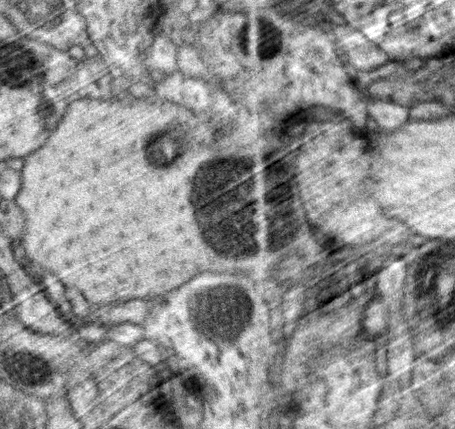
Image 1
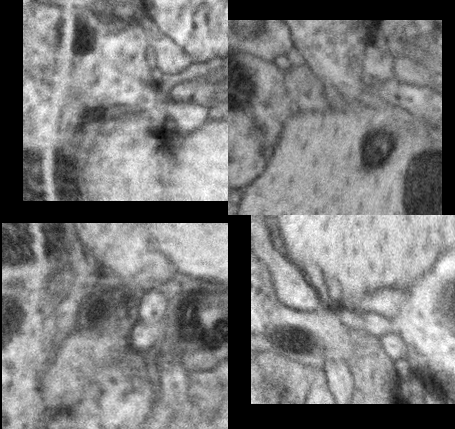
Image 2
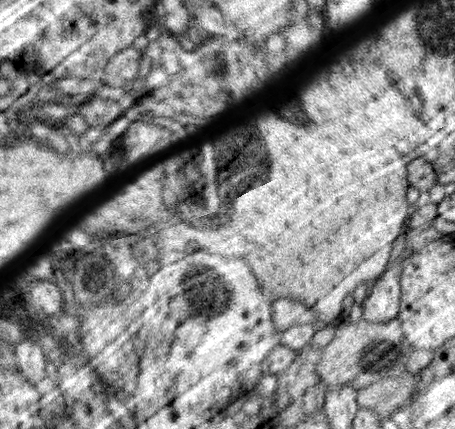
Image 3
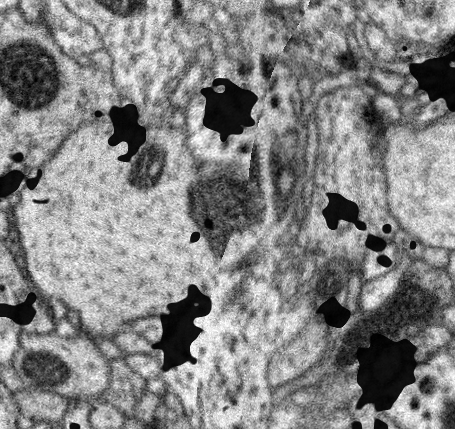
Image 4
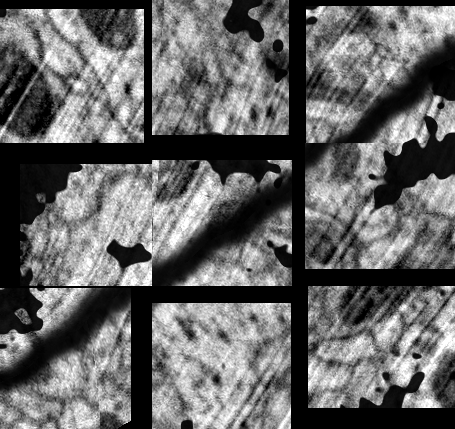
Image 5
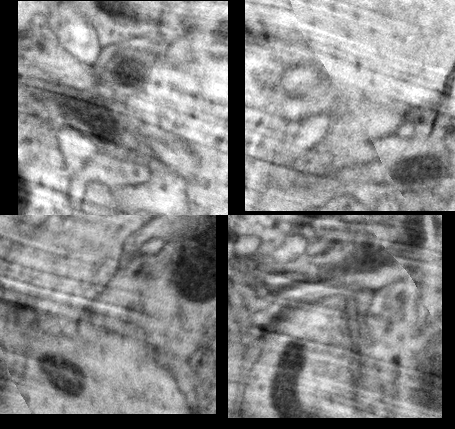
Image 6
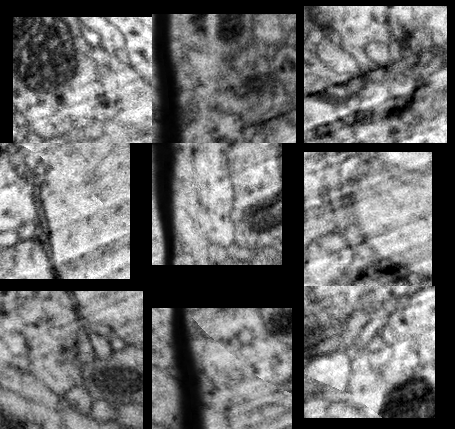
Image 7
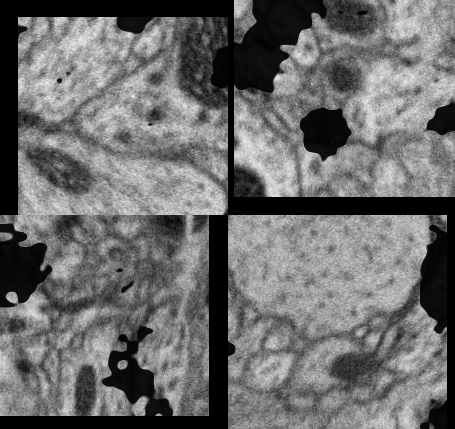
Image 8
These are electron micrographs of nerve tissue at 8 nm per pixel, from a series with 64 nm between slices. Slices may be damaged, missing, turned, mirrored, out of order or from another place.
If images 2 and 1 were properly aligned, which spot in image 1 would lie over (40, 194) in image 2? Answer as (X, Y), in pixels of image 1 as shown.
(250, 203)

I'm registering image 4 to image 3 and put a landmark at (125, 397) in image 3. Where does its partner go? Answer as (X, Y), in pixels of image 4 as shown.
(279, 390)

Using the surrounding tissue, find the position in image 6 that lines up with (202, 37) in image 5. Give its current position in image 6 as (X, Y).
(15, 267)

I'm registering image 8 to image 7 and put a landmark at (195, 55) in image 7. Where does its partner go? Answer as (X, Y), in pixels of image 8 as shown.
(201, 245)

